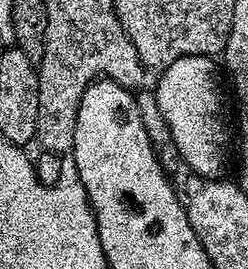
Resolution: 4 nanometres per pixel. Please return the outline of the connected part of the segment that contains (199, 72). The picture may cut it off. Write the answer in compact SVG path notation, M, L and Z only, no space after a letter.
M183 57L174 59L170 67L159 74L160 82L156 85L156 105L160 108L160 117L180 152L180 157L197 173L200 179L216 179L221 176L220 168L224 165L224 152L228 149L228 133L224 130L224 121L220 118L220 108L224 101L220 98L220 89L216 86L215 71L217 62L210 57Z

